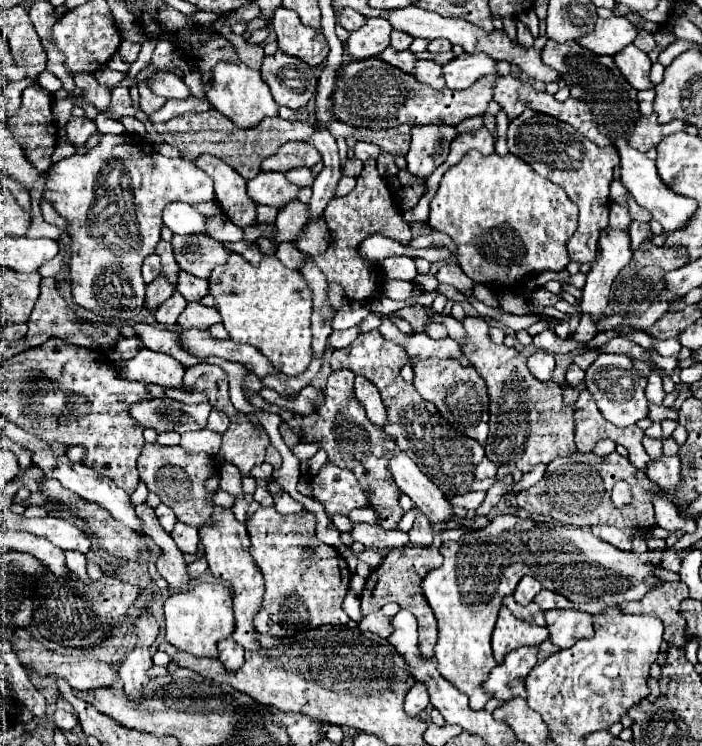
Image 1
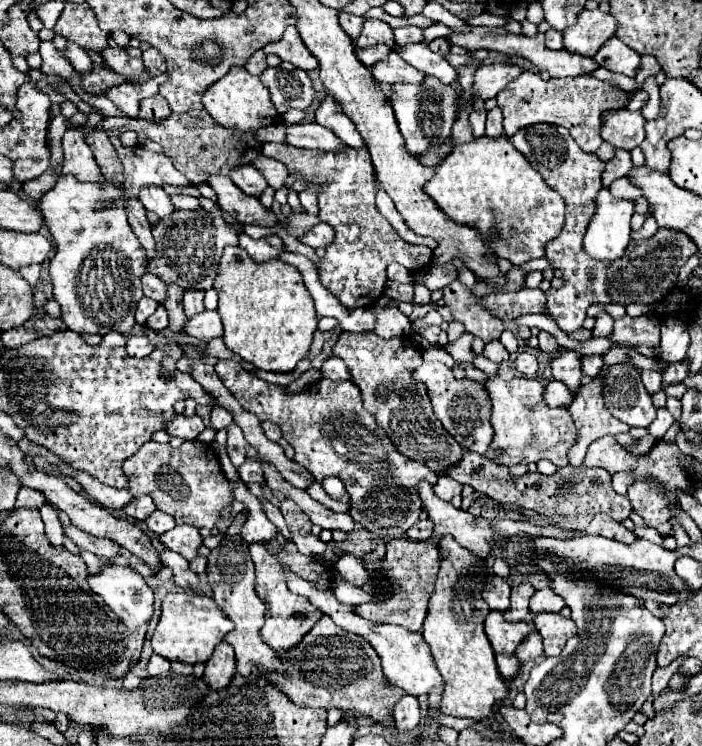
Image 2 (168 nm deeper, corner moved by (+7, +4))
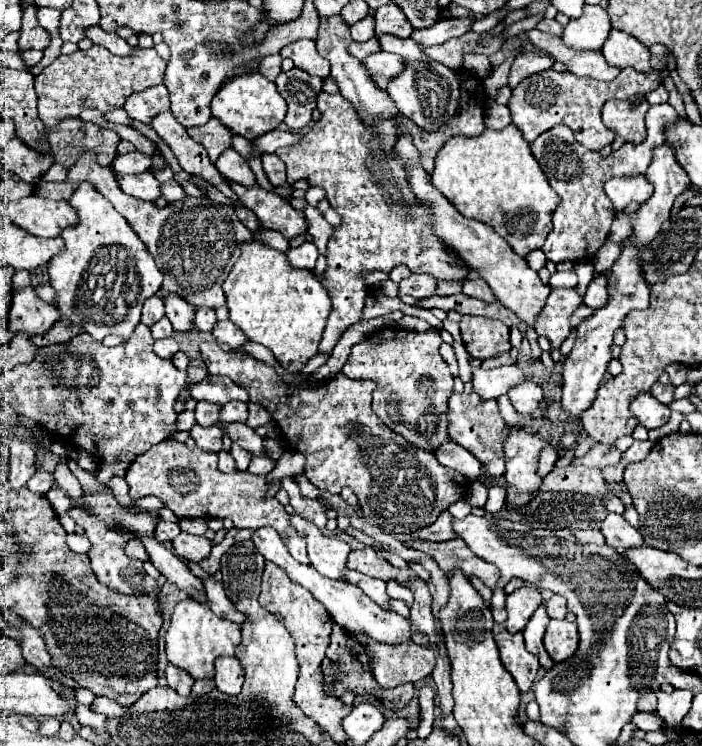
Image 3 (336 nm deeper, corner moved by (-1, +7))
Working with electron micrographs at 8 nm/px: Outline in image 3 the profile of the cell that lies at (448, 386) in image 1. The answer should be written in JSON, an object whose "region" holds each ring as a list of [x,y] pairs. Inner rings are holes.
{"region":[[[452,394],[448,404],[448,434],[450,440],[464,446],[470,454],[474,454],[488,470],[490,478],[504,476],[504,438],[508,438],[508,424],[498,412],[496,402],[480,402],[478,394]]]}

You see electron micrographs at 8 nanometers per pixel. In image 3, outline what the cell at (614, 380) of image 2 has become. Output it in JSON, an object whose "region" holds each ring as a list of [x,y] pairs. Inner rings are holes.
{"region":[[[642,392],[638,394],[638,398],[632,402],[632,408],[630,408],[638,422],[646,428],[646,430],[652,430],[652,428],[660,428],[668,422],[670,418],[670,408],[660,404],[650,392]]]}

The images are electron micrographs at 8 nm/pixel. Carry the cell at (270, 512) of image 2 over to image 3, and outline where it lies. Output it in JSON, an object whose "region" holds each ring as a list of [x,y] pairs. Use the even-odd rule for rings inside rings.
{"region":[[[292,516],[292,524],[306,536],[312,566],[328,578],[346,582],[346,556],[350,554],[350,546],[344,540],[322,536],[312,522],[300,516]]]}

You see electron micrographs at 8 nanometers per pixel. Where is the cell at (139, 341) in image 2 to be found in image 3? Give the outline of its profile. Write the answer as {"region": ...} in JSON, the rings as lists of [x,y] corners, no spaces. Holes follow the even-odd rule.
{"region":[[[168,338],[168,340],[156,340],[156,344],[154,344],[156,356],[162,356],[162,358],[172,358],[178,350],[180,350],[180,346],[178,346],[178,342],[176,342],[174,338]]]}

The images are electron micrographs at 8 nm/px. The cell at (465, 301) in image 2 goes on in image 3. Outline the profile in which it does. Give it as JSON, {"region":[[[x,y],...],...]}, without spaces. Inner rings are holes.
{"region":[[[462,316],[462,342],[472,358],[494,358],[510,350],[508,326],[484,316]]]}

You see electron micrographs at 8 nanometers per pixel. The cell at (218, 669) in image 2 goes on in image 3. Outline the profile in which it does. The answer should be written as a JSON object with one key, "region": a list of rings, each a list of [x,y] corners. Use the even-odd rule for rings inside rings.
{"region":[[[236,658],[216,660],[216,688],[228,696],[236,696],[244,684],[244,670]]]}

